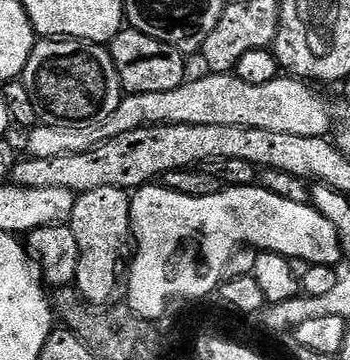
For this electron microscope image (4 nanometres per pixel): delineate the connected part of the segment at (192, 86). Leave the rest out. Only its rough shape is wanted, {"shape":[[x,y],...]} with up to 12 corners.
{"shape":[[203,73],[172,92],[126,94],[84,126],[39,124],[25,153],[88,152],[147,124],[236,124],[324,138],[305,81]]}

